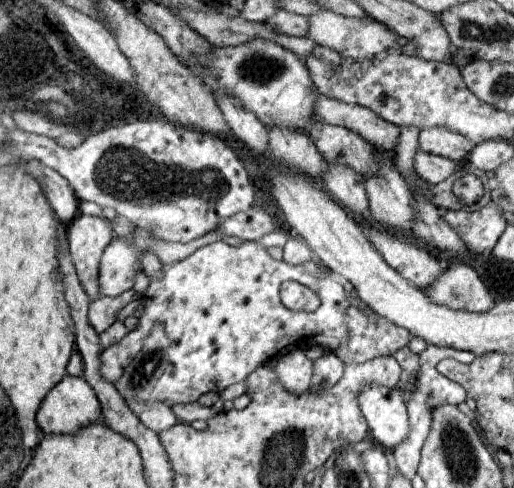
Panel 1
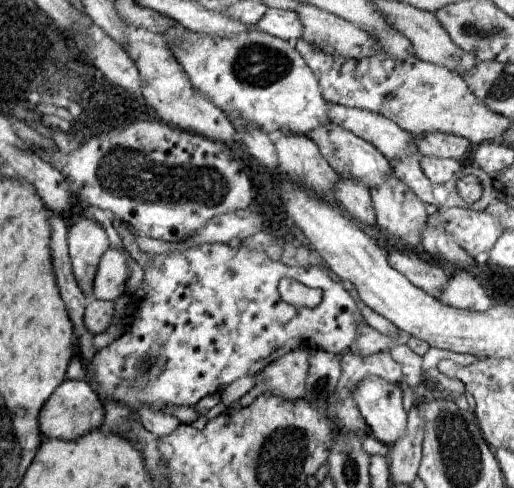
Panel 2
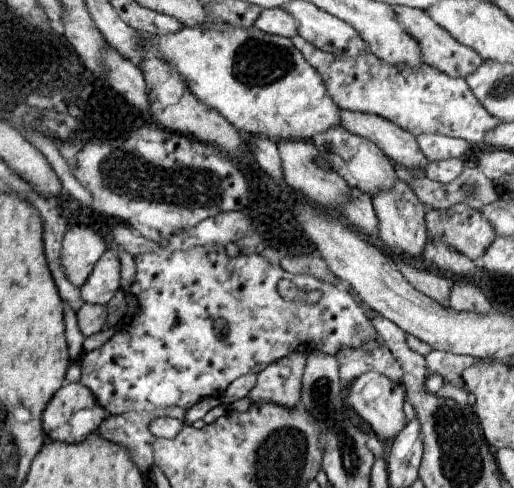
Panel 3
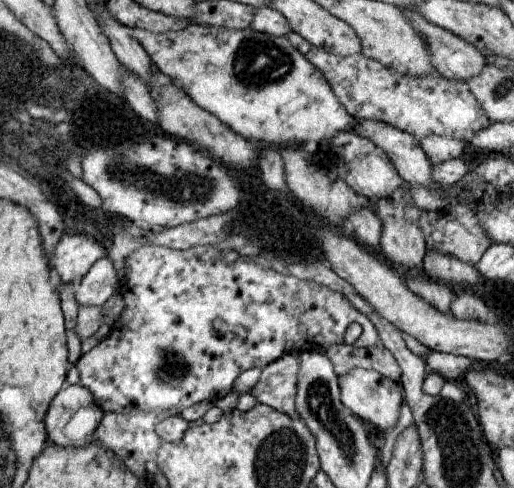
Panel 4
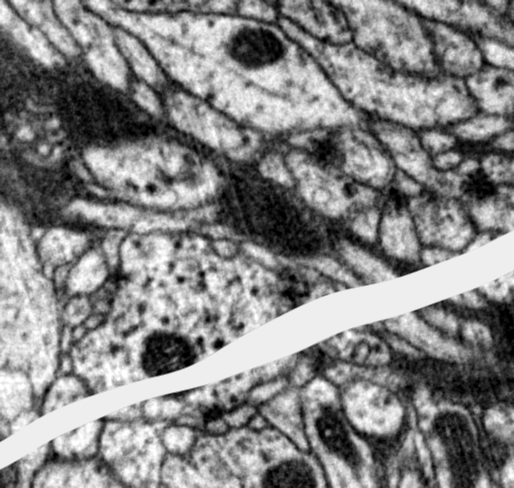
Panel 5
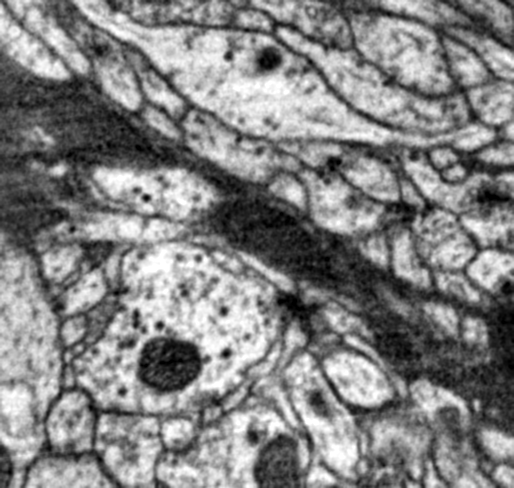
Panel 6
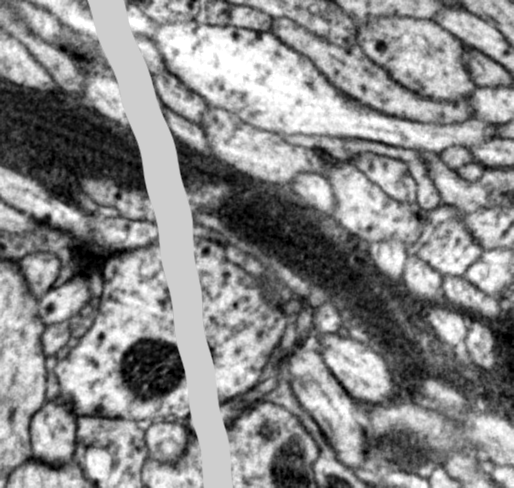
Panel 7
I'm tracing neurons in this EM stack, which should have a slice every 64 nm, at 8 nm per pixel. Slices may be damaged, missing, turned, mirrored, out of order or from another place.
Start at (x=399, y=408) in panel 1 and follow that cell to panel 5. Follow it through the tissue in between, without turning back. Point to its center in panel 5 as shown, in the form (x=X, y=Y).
(x=374, y=411)

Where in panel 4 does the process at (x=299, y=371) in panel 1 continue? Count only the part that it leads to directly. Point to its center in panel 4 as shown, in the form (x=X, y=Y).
(x=277, y=387)

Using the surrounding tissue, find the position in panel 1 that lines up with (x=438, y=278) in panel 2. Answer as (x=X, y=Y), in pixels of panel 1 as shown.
(x=438, y=278)

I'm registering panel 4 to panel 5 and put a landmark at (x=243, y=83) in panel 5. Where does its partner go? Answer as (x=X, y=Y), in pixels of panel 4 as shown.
(x=248, y=96)

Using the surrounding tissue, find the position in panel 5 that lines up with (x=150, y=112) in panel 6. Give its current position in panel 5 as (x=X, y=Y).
(x=145, y=100)

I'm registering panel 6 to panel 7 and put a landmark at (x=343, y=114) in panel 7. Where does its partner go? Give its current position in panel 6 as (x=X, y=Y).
(x=331, y=117)

